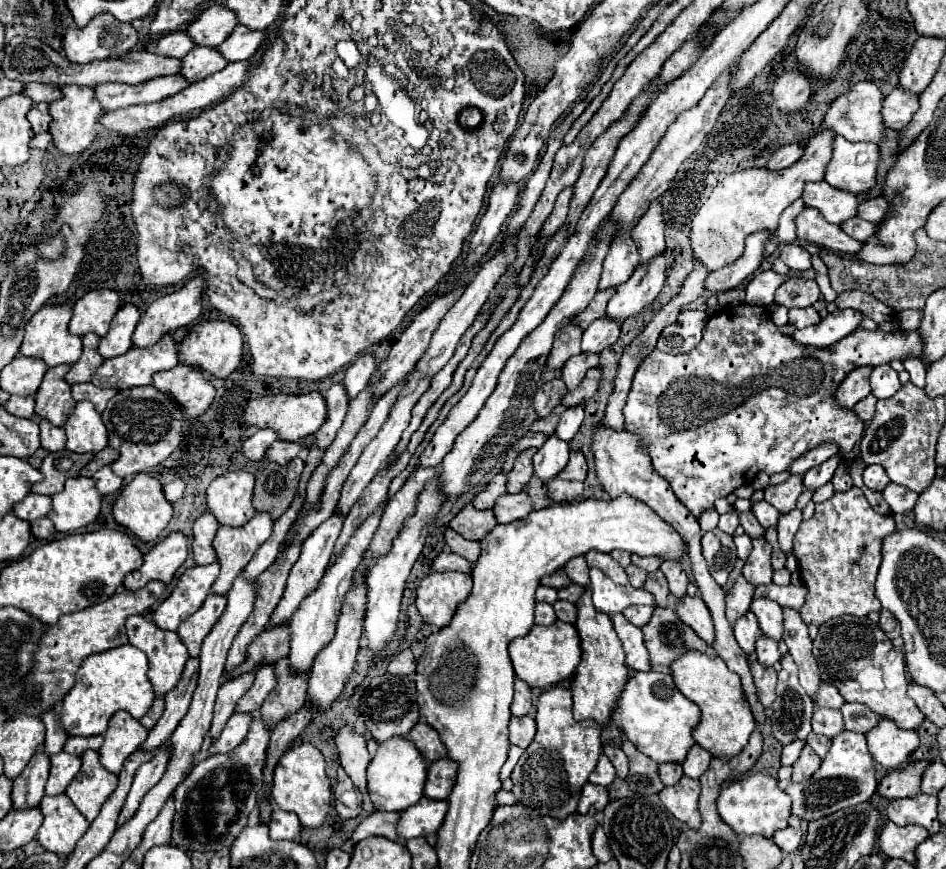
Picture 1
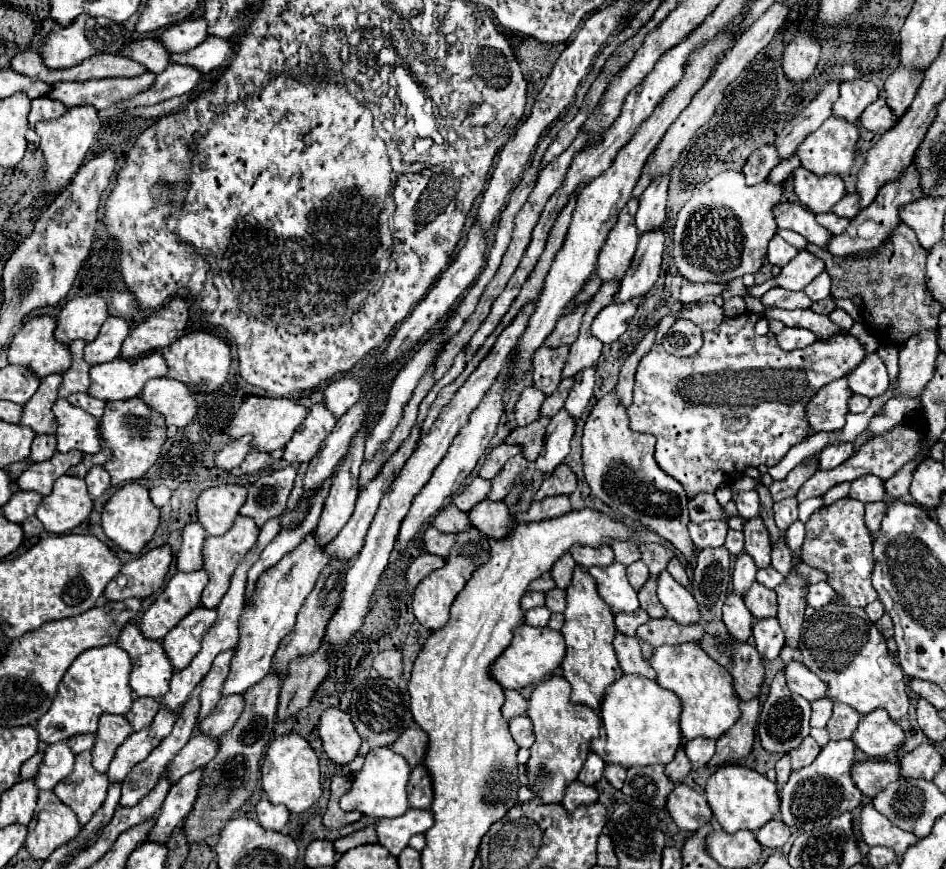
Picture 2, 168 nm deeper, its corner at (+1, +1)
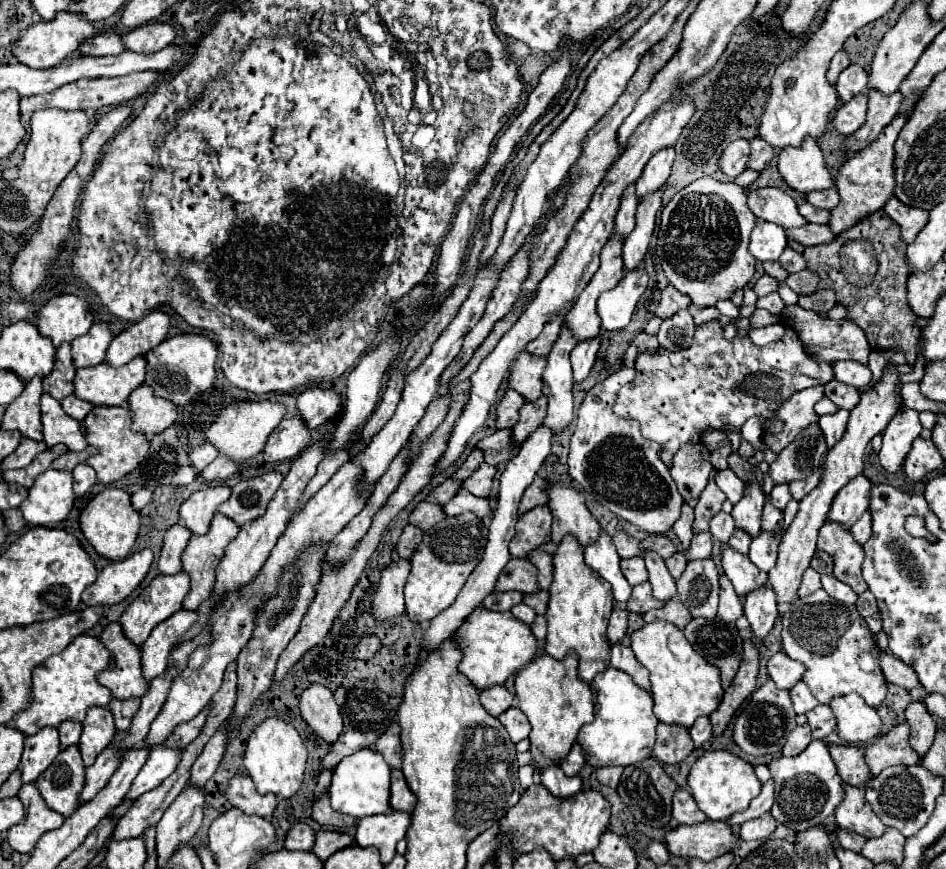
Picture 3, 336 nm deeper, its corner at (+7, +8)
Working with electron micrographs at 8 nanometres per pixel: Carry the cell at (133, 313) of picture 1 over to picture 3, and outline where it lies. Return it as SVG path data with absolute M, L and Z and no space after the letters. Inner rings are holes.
M95 323L89 333L83 337L77 337L73 345L73 363L75 367L91 367L101 361L105 361L105 351L109 347L109 341L113 339L111 329L107 323Z

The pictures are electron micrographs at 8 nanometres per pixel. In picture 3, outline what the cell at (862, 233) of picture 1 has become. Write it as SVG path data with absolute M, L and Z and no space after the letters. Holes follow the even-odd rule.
M803 203L803 205L799 207L799 213L801 213L809 223L829 223L829 219L831 219L831 211L827 211L827 209L817 209L817 207L809 205L809 203Z

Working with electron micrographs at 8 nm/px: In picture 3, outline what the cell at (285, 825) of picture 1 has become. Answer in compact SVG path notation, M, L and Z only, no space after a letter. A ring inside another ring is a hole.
M237 775L229 781L227 799L233 807L245 809L247 815L259 815L259 817L271 817L277 807L277 797L271 793L267 795L257 793L249 775Z

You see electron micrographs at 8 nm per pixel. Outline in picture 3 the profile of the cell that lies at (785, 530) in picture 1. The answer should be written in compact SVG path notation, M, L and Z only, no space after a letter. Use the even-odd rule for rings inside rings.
M775 485L773 487L773 491L771 491L771 495L769 495L769 501L771 501L771 505L775 505L777 509L785 509L785 505L791 501L791 493L789 493L789 487L787 485Z

